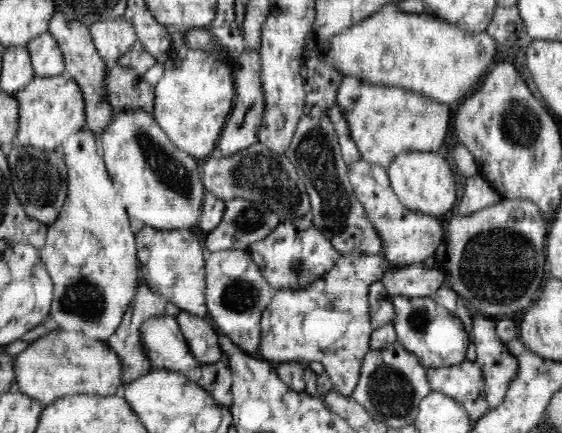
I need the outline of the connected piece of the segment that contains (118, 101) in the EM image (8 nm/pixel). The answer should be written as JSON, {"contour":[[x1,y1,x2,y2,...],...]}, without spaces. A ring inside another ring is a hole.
{"contour":[[119,63,106,64,104,96,115,111,143,109,153,114,154,87,135,69,127,69]]}

